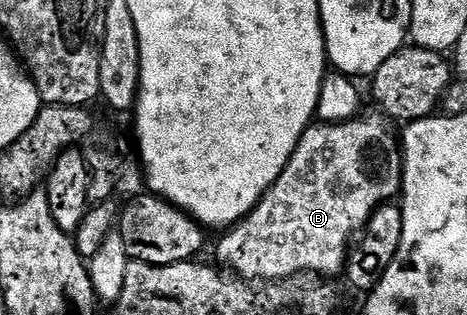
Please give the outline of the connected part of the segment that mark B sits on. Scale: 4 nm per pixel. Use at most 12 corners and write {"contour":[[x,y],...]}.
{"contour":[[381,112],[304,131],[221,234],[251,283],[334,279],[402,191]]}

